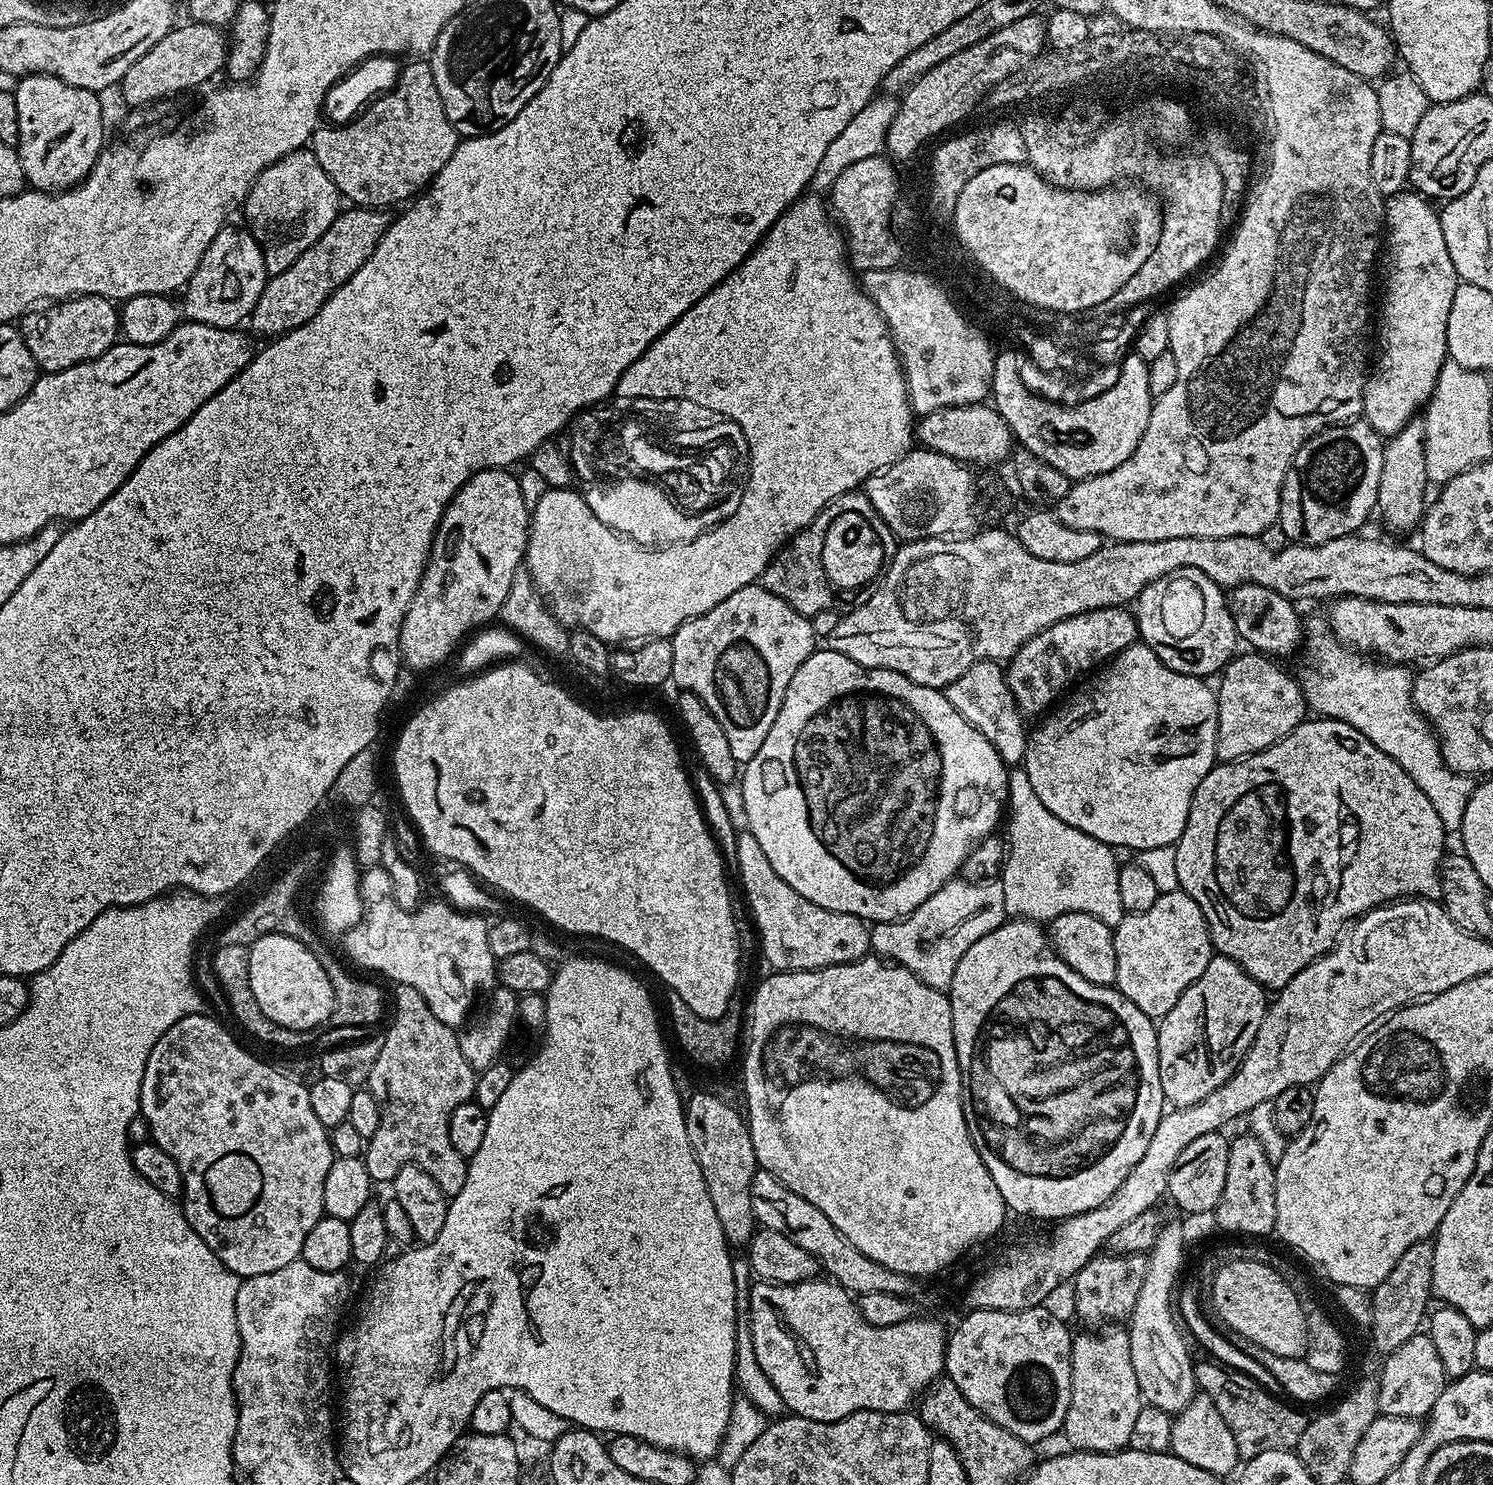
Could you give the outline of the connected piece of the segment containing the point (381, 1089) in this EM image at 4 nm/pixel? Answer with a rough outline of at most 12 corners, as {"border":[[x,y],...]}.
{"border":[[405,984],[371,1057],[374,1182],[426,1170],[451,1198],[468,1160],[450,1116],[478,1073]]}

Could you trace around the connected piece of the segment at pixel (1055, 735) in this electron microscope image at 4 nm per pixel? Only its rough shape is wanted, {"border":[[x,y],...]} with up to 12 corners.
{"border":[[1143,642],[1031,733],[1054,818],[1175,844],[1217,763],[1213,685]]}

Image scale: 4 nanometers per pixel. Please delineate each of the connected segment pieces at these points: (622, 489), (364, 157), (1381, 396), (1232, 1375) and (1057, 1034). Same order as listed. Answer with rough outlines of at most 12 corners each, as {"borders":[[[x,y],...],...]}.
{"borders":[[[650,486],[592,488],[590,503],[616,532],[637,545],[698,538]],[[416,58],[310,141],[345,201],[403,205],[458,134]],[[1387,197],[1380,357],[1363,419],[1381,438],[1449,359],[1458,277],[1440,213]],[[1204,1358],[1199,1391],[1241,1461],[1295,1449],[1309,1421],[1247,1374]],[[1034,920],[946,991],[1009,1213],[1102,1206],[1166,1111],[1157,1025]]]}

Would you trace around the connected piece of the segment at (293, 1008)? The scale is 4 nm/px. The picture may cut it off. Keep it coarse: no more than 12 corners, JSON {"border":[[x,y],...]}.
{"border":[[298,938],[250,945],[250,988],[278,1026],[333,1019],[336,985]]}

